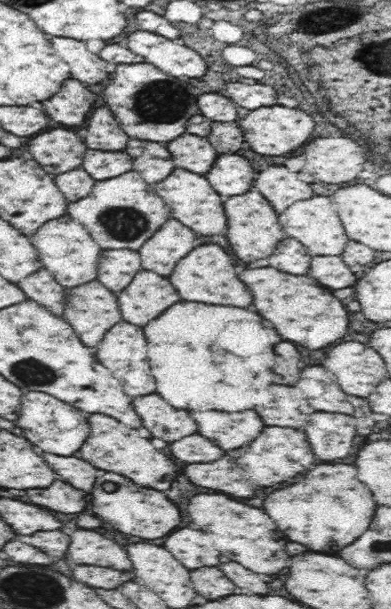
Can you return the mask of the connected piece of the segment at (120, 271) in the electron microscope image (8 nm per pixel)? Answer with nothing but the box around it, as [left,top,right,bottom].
[97,249,143,293]

